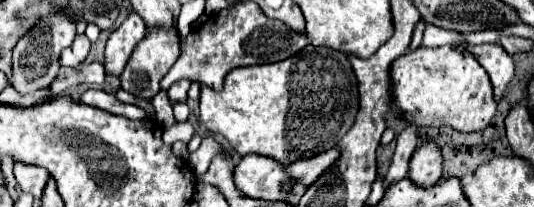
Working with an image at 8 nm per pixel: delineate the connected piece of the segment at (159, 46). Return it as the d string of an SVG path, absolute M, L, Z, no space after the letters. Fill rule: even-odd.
M148 27L146 37L136 45L136 51L132 53L130 61L126 63L124 73L120 75L120 83L124 91L130 91L142 99L152 99L160 91L160 79L168 73L168 69L176 63L180 57L180 39L178 33L172 29L162 27Z

